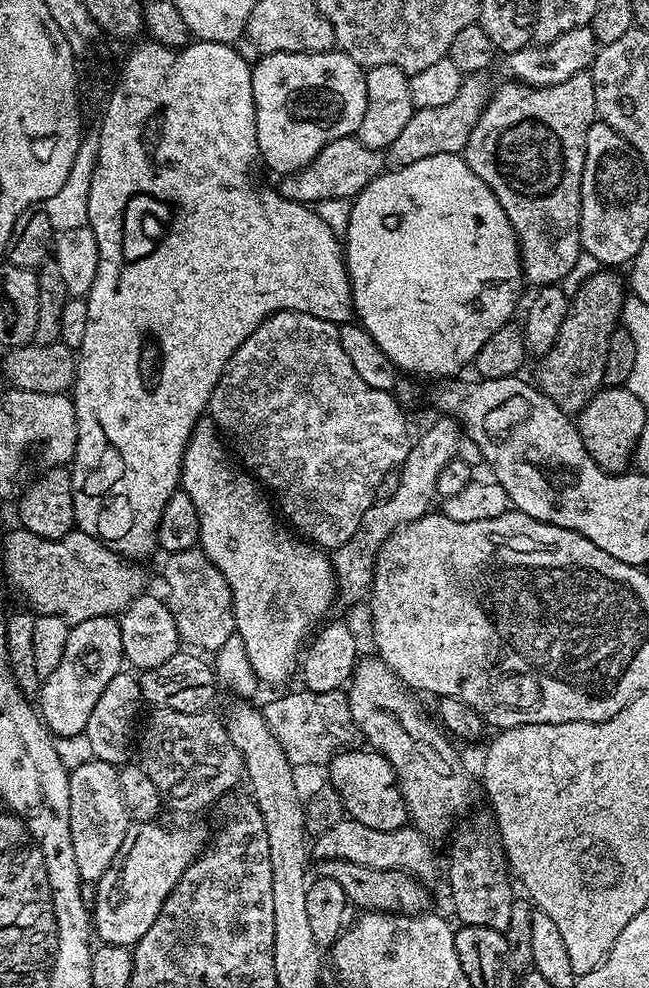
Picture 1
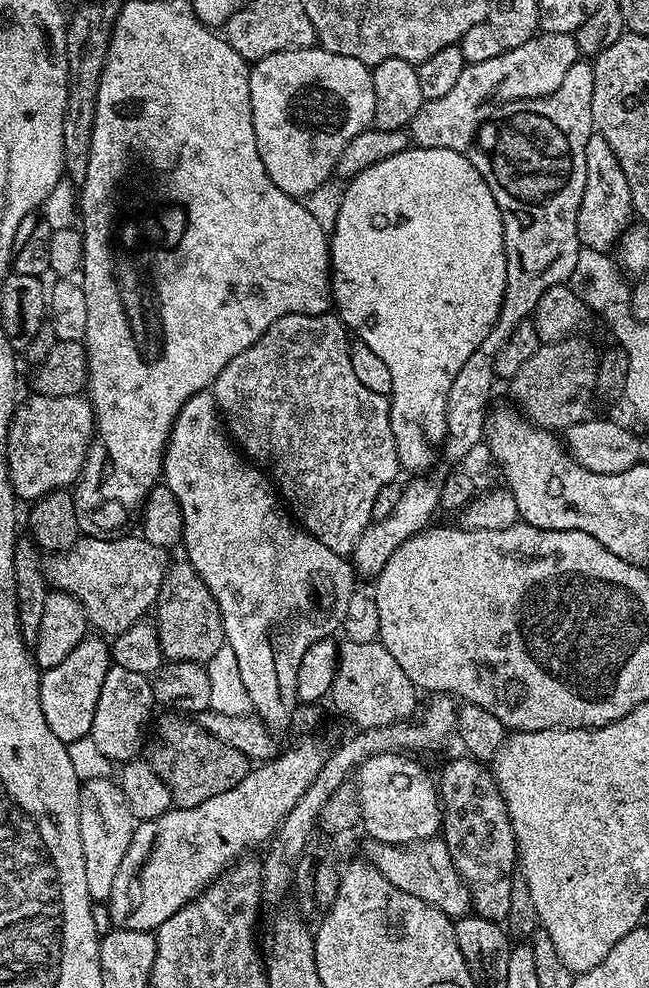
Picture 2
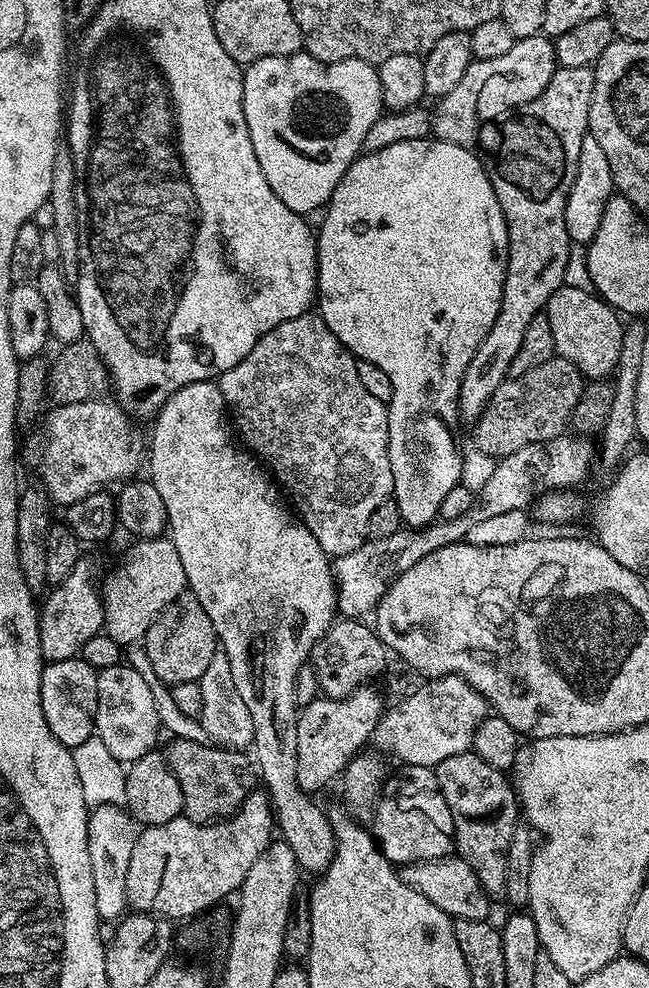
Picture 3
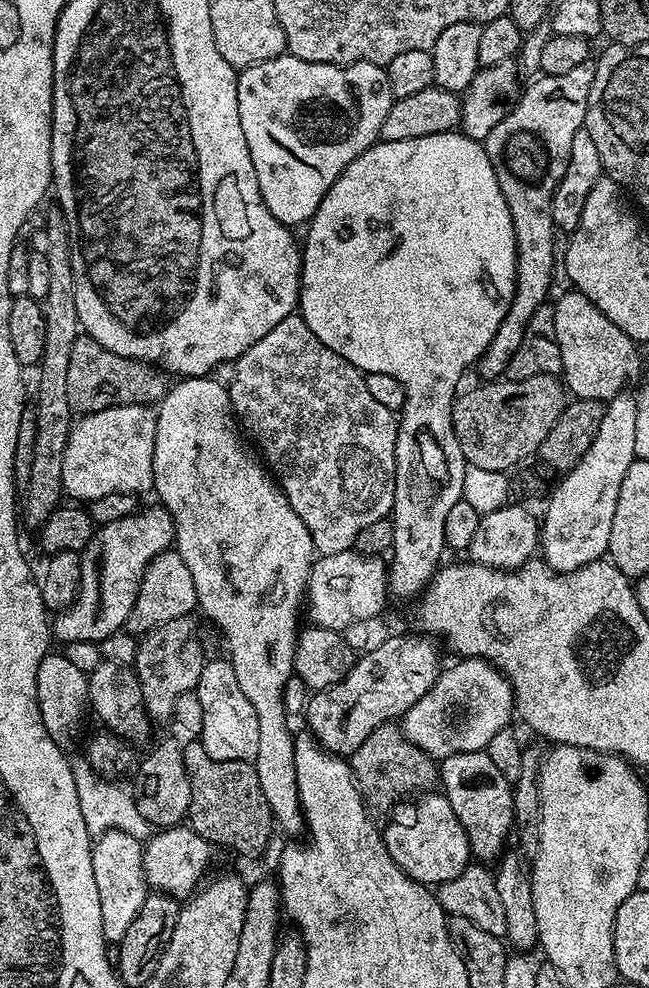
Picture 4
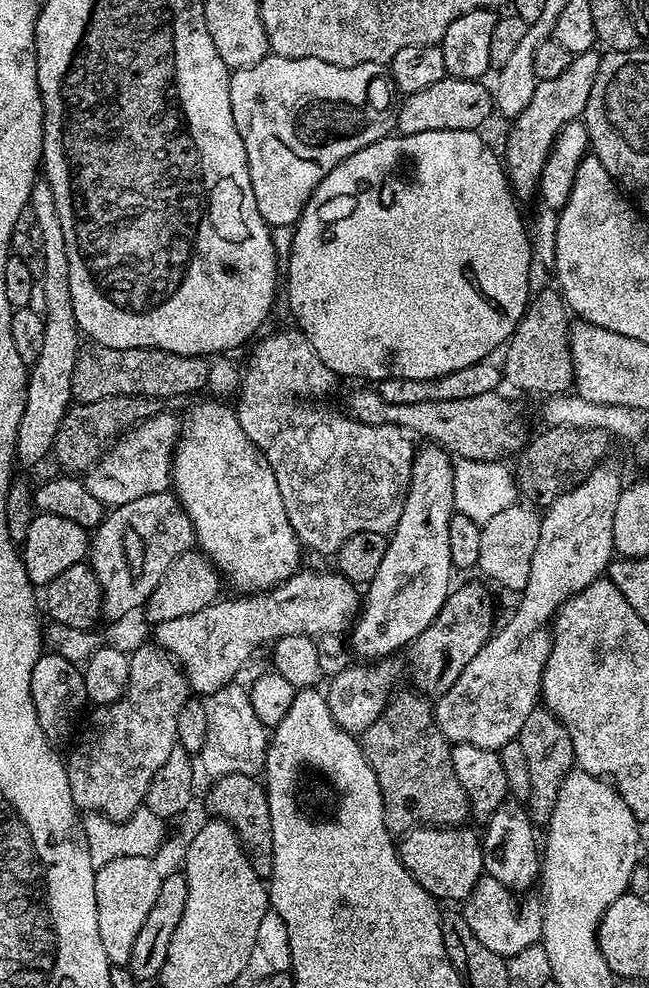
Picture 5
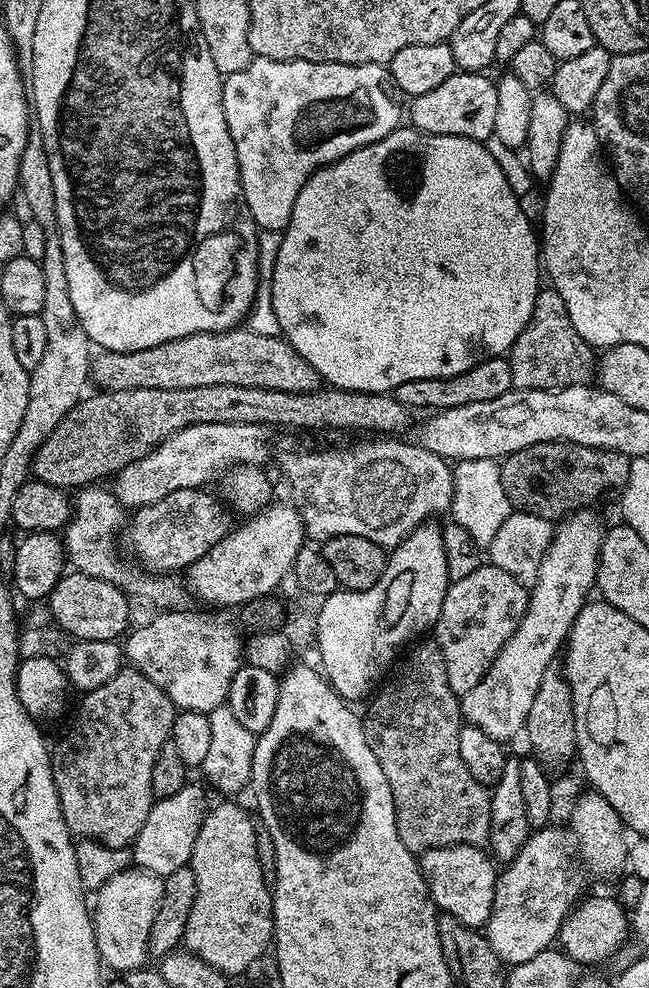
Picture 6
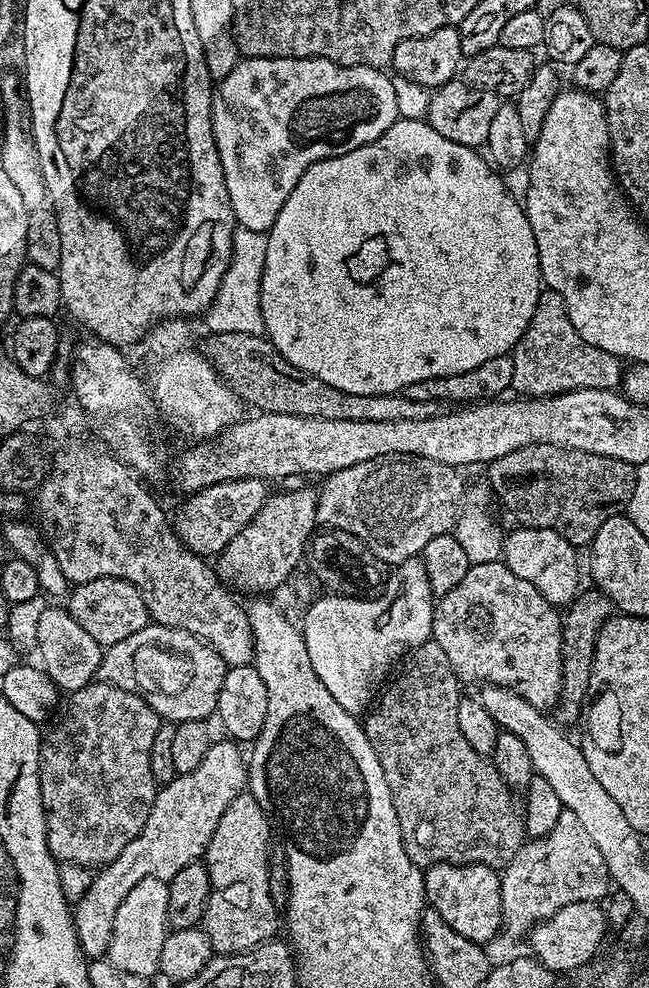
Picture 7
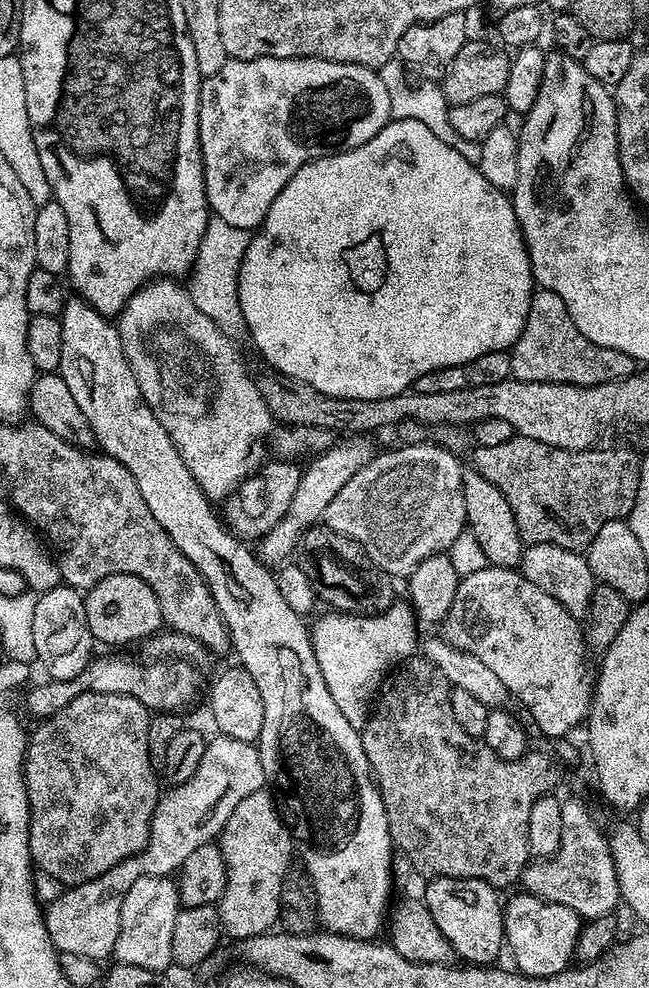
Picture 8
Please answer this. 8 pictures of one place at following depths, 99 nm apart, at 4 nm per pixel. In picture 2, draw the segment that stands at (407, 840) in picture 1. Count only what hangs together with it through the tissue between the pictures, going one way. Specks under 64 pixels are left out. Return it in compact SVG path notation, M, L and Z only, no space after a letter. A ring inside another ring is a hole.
M442 838L419 840L413 844L387 844L377 840L365 839L363 855L368 863L380 871L382 878L390 882L392 888L406 890L408 896L422 898L435 911L450 918L459 918L472 912L472 899L466 884L454 866L454 858Z

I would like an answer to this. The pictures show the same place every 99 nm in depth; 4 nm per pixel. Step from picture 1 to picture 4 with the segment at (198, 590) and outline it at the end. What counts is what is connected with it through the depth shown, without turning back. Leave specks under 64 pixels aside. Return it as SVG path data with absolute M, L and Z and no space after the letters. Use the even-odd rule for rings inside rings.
M195 615L174 618L162 626L152 628L139 637L134 667L142 686L144 708L153 721L172 720L174 702L181 694L193 691L206 663L204 648L196 637Z

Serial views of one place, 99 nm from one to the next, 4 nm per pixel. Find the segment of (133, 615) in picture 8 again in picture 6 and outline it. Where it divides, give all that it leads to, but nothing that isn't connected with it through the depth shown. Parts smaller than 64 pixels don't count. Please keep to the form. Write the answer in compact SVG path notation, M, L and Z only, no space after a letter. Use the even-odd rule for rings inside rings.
M75 570L65 571L46 601L51 619L62 633L76 640L119 641L129 631L128 604L130 597L118 586L102 578L90 578Z

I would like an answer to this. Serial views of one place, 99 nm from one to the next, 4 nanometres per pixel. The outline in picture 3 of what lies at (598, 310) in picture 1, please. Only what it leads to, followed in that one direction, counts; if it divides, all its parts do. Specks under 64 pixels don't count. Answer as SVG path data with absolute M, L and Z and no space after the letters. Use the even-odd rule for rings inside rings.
M555 355L542 366L526 370L526 374L505 378L502 386L494 390L494 398L482 410L482 418L474 425L474 446L486 455L499 458L522 450L527 444L546 442L561 435L569 427L574 406L582 394L586 377L574 366L574 362Z

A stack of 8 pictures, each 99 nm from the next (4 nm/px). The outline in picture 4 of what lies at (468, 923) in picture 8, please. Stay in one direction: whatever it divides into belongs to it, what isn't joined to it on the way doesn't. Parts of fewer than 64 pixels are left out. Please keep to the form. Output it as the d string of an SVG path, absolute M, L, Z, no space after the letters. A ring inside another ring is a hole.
M436 790L417 795L411 802L397 804L390 819L383 825L382 835L392 863L420 886L429 886L428 884L439 886L450 882L450 878L458 878L458 874L462 874L462 870L466 870L472 856L466 838L466 830L462 830L462 822L458 822L458 814L454 814L447 798Z

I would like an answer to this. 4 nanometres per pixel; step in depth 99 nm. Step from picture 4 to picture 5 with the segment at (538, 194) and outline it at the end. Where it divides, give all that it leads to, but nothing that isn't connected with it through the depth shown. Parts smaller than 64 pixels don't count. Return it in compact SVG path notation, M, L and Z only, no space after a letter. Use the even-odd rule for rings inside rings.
M577 52L573 55L570 66L558 74L558 78L541 80L534 90L534 98L530 98L530 106L522 110L511 121L512 129L508 132L508 141L502 148L502 163L508 174L508 182L512 191L521 201L537 195L540 187L542 166L546 166L546 158L554 146L554 138L566 126L566 122L579 120L586 110L586 102L590 98L590 89L594 87L594 78L598 78L598 66L601 53Z

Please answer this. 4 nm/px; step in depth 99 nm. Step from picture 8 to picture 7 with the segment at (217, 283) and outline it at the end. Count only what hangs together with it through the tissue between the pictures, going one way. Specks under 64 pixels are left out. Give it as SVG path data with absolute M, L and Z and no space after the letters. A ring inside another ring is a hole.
M237 227L232 239L231 262L214 302L204 314L206 324L210 328L208 330L213 335L218 333L253 334L255 337L265 335L261 308L261 280L268 241L265 232Z

